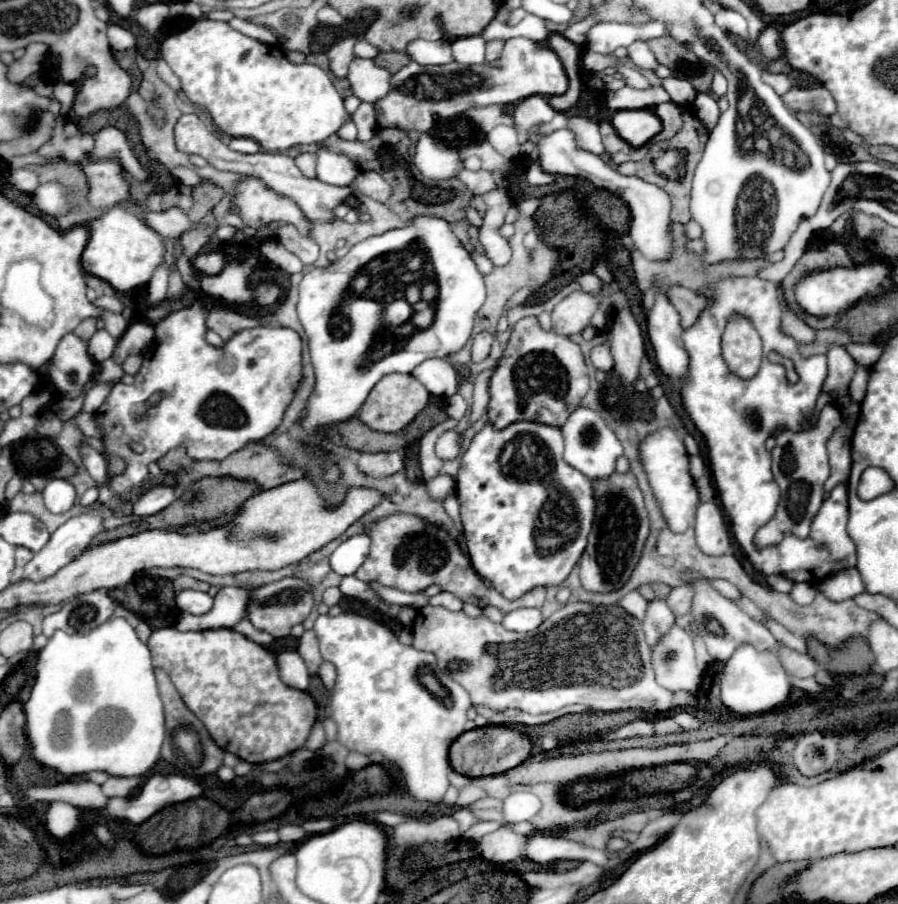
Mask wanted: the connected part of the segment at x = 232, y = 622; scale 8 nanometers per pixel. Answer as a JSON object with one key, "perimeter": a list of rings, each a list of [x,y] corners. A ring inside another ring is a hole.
{"perimeter":[[[222,587],[218,591],[218,595],[214,597],[214,607],[210,613],[206,615],[190,615],[190,613],[184,613],[180,617],[180,621],[176,623],[176,629],[180,631],[202,631],[202,629],[222,629],[222,627],[236,627],[242,619],[248,617],[248,603],[250,603],[250,595],[252,595],[252,589],[250,587]]]}

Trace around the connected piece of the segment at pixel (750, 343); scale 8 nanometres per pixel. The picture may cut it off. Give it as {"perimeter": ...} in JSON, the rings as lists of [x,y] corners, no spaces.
{"perimeter":[[[740,317],[728,323],[722,335],[722,353],[734,375],[744,379],[756,375],[762,359],[762,343],[758,343],[758,333],[748,319]]]}

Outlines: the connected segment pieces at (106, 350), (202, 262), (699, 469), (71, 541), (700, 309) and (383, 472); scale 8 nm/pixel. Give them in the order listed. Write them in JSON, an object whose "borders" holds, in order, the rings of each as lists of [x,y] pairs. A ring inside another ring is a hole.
{"borders":[[[[96,331],[92,335],[92,339],[88,341],[88,353],[96,363],[106,361],[108,357],[112,357],[112,351],[116,347],[116,339],[112,335],[106,335],[106,331]]],[[[202,251],[194,259],[194,267],[202,275],[216,275],[224,267],[224,255],[218,251]]],[[[692,455],[692,457],[690,457],[690,475],[692,475],[694,479],[700,479],[704,473],[706,473],[706,467],[704,467],[702,457]]],[[[80,513],[72,517],[58,531],[52,533],[46,547],[22,567],[20,579],[38,583],[52,577],[64,565],[74,561],[88,547],[92,537],[96,537],[102,529],[104,527],[100,513]]],[[[672,285],[668,289],[668,297],[676,305],[676,309],[680,311],[684,329],[690,329],[698,321],[698,317],[710,307],[708,297],[704,297],[702,293],[690,291],[686,287],[680,287],[680,285]]],[[[402,451],[392,453],[362,453],[358,461],[358,469],[372,477],[390,477],[398,471],[402,471]]]]}

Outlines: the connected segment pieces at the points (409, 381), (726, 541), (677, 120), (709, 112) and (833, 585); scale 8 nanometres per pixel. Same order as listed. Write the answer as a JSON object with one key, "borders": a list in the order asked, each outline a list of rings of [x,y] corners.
{"borders":[[[[392,373],[392,375],[386,375],[384,379],[380,379],[376,383],[376,387],[370,391],[368,399],[364,401],[364,405],[358,411],[358,419],[374,431],[396,433],[414,421],[414,417],[428,405],[428,399],[430,399],[430,393],[416,377]]],[[[700,503],[696,515],[696,541],[706,555],[724,555],[732,549],[732,537],[716,503]]],[[[660,103],[660,105],[656,107],[656,115],[662,119],[664,129],[662,129],[652,141],[648,141],[646,147],[654,145],[654,143],[658,143],[658,141],[664,141],[664,139],[674,137],[674,135],[680,131],[680,127],[682,127],[680,109],[678,109],[678,105],[674,105],[674,103]]],[[[698,93],[694,99],[694,111],[698,115],[698,119],[702,121],[702,125],[712,131],[718,125],[720,119],[720,107],[718,101],[710,95],[710,93]]],[[[856,569],[840,571],[840,573],[832,575],[832,579],[826,581],[826,585],[824,585],[824,595],[832,601],[844,601],[858,593],[864,593],[864,585],[862,585],[862,579]]]]}

